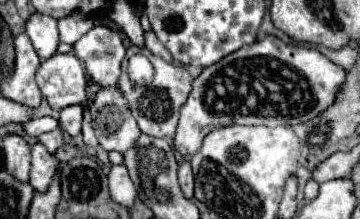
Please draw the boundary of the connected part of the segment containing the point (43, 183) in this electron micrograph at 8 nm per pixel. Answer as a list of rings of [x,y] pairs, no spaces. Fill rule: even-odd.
[[[38,141],[32,147],[32,169],[30,169],[30,185],[36,191],[46,191],[50,179],[54,177],[58,167],[58,159],[46,151],[46,147]]]

